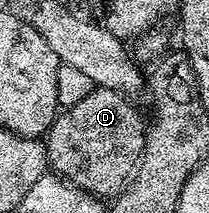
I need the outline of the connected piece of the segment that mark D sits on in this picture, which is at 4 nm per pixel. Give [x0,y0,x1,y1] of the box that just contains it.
[43,86,146,197]

